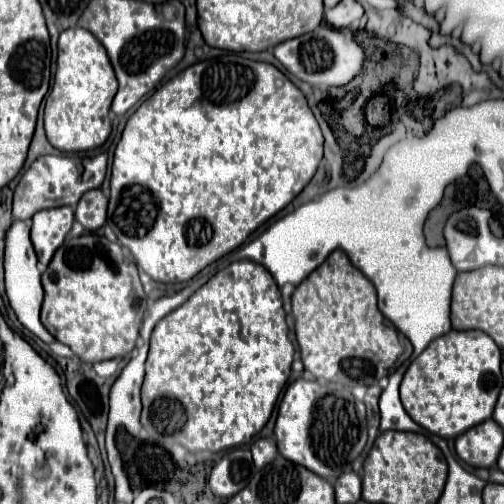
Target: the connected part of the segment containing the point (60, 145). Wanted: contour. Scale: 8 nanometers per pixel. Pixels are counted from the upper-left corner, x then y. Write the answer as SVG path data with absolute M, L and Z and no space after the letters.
M69 28L61 32L57 42L57 72L53 88L45 98L45 132L61 152L79 152L101 146L109 132L109 108L117 92L117 78L113 74L109 56L91 32L85 28Z

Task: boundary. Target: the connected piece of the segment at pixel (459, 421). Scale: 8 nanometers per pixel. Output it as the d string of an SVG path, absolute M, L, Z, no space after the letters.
M451 330L411 362L401 382L401 402L419 426L441 438L455 438L491 418L501 388L501 350L493 338L481 330Z

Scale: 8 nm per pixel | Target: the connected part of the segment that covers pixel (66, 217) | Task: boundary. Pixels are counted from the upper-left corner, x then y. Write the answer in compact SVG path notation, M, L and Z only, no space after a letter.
M69 206L41 210L33 216L31 240L37 252L41 270L47 268L51 256L61 246L65 234L71 230L71 224L73 224L73 208Z

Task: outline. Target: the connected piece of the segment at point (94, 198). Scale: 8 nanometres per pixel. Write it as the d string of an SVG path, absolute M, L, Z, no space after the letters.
M89 190L81 196L75 206L75 218L85 226L85 230L97 230L105 224L107 216L107 198L101 190Z

